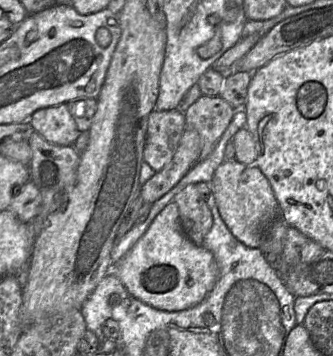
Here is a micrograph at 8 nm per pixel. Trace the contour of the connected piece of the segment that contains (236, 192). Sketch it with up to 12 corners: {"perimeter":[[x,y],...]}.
{"perimeter":[[223,161],[210,182],[232,235],[259,248],[281,217],[256,165]]}

